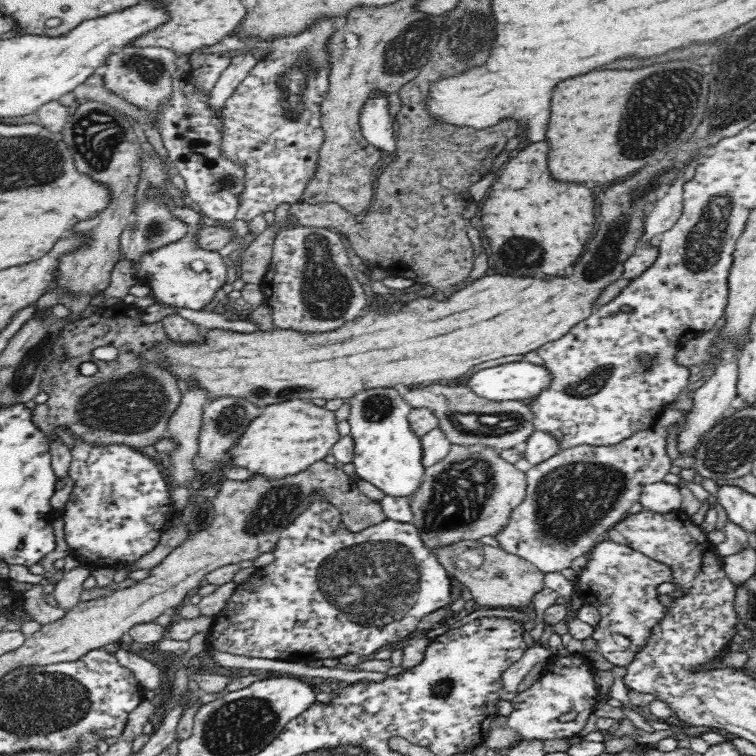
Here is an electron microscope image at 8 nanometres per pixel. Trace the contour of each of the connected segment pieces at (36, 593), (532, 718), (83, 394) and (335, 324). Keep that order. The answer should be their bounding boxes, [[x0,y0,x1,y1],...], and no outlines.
[[22,583,68,625],[507,653,600,742],[32,302,182,448],[261,222,366,335]]

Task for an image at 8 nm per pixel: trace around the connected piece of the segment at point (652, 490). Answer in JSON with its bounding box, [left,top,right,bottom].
[639,481,682,514]

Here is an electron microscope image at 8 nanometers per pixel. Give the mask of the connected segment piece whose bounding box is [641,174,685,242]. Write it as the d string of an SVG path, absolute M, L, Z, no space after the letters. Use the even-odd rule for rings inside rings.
M682 174L672 182L668 192L656 202L652 214L648 216L645 222L645 232L642 242L648 242L657 234L669 232L678 220L684 214L684 184L682 183Z

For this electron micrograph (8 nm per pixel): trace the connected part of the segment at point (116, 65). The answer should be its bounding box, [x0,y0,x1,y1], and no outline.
[101,44,178,120]

